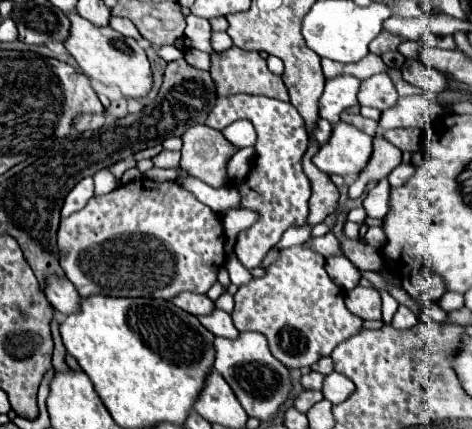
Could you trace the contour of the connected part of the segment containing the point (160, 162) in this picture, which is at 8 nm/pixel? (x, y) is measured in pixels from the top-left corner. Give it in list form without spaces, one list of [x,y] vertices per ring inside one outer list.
[[[162,151],[160,155],[156,155],[154,159],[154,165],[156,167],[162,167],[162,169],[176,169],[178,167],[178,161],[180,161],[180,153],[178,151]]]

